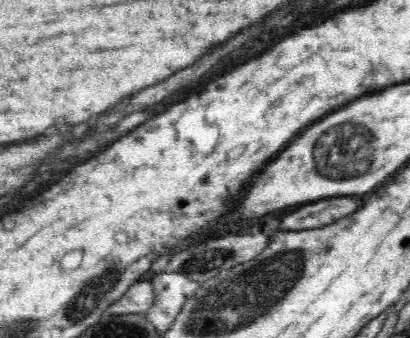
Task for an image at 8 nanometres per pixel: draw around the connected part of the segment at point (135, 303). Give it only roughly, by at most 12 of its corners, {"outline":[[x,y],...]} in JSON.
{"outline":[[139,281],[107,313],[147,314],[156,303],[153,282]]}

